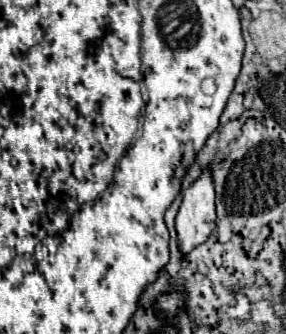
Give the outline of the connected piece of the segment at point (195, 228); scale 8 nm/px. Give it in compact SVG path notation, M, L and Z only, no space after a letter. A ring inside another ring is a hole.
M202 172L202 176L184 192L184 200L176 216L180 252L188 256L198 244L206 242L214 230L214 222L214 184L210 180L210 172Z

